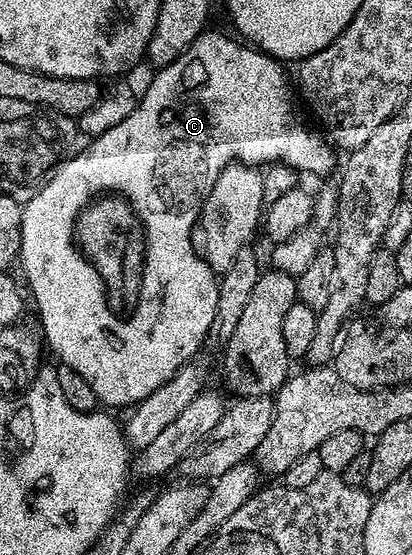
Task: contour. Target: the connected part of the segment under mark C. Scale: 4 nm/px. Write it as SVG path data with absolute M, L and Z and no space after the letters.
M207 29L195 37L194 44L184 54L176 57L176 61L172 61L167 67L161 68L157 72L158 76L145 84L145 91L137 100L137 107L130 116L118 125L112 125L103 135L91 138L87 147L85 144L84 149L61 164L43 183L42 188L32 198L25 200L22 208L20 268L22 267L23 273L26 274L25 286L28 288L29 298L31 295L38 306L38 319L42 322L41 334L44 336L45 346L49 350L51 347L58 354L57 362L61 366L76 369L76 373L80 373L80 377L84 377L84 381L88 381L88 386L96 392L99 404L107 408L129 408L131 405L137 405L141 399L148 397L148 393L167 383L184 364L191 362L197 356L194 354L198 350L203 350L206 334L216 313L218 279L216 272L201 259L198 250L194 248L192 232L198 222L198 215L202 212L202 203L208 193L212 193L212 185L216 185L224 168L235 161L247 165L273 165L283 162L299 173L311 171L314 175L326 175L334 167L335 148L317 130L309 131L294 112L296 95L292 90L291 76L289 79L282 68L285 66L265 51L259 51L253 45L234 39L229 39L213 29Z

